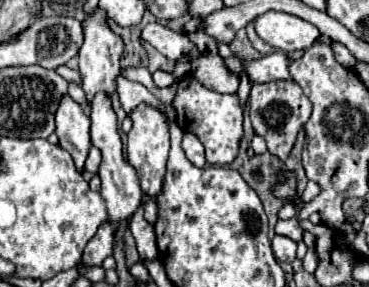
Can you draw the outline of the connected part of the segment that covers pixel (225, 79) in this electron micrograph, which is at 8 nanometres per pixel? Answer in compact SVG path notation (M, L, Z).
M203 55L195 63L191 63L193 77L201 81L201 85L217 91L217 93L235 93L239 87L239 79L227 71L223 59L217 55Z

